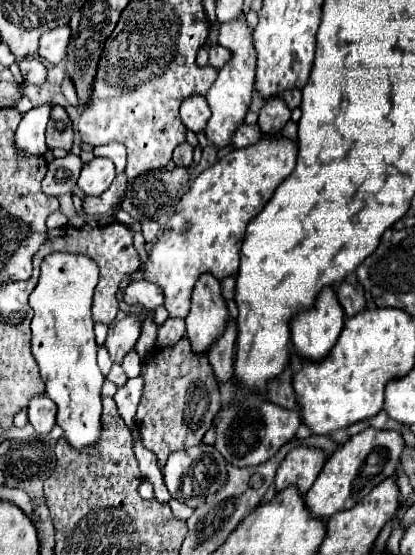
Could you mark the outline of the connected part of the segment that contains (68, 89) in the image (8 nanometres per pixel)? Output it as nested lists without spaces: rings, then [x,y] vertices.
[[[65,78],[65,80],[63,80],[63,84],[61,84],[61,92],[63,92],[63,96],[67,98],[67,102],[69,102],[69,104],[73,104],[75,108],[79,108],[77,90],[75,90],[75,86],[73,86],[73,80],[71,80],[71,78]]]

